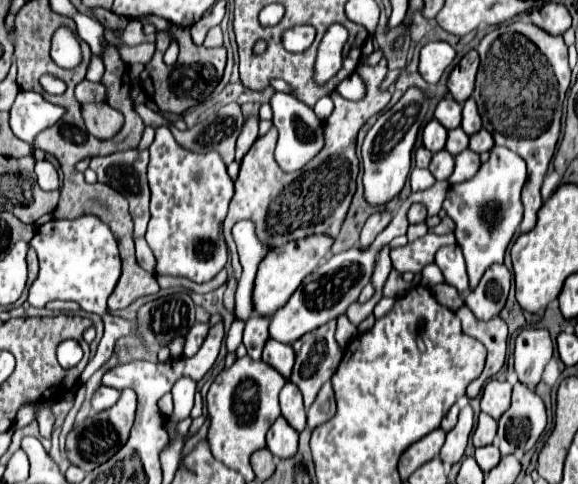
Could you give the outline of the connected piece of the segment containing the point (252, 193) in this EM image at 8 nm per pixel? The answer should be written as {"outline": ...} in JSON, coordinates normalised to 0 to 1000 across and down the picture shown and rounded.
{"outline":[[[663,118],[649,138],[621,138],[618,151],[635,171],[635,196],[611,213],[593,205],[583,188],[573,192],[576,205],[576,233],[559,250],[559,275],[562,275],[562,300],[548,324],[528,349],[510,357],[493,357],[479,341],[472,316],[481,289],[481,271],[469,262],[458,279],[445,283],[427,320],[417,333],[413,366],[407,370],[407,403],[396,424],[393,452],[386,457],[386,486],[400,523],[403,568],[417,572],[419,552],[413,539],[408,506],[400,490],[400,469],[417,457],[431,452],[441,461],[445,490],[458,498],[462,510],[476,514],[493,506],[497,498],[535,490],[535,486],[569,486],[583,490],[600,432],[607,424],[607,407],[614,399],[614,370],[621,357],[621,333],[614,320],[614,291],[625,258],[642,242],[666,225],[666,217],[676,209],[676,192],[659,184],[659,167],[670,155],[670,122]]]}

